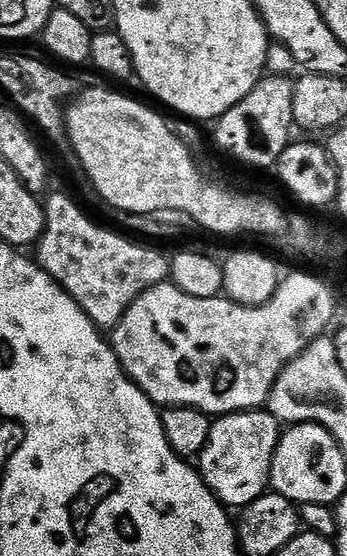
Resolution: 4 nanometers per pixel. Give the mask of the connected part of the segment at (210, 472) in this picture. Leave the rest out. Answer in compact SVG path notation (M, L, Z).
M269 409L245 410L239 414L223 414L213 419L208 436L208 444L200 455L200 473L208 484L214 496L227 508L245 508L251 506L260 495L267 493L272 472L272 460L276 456L278 442L284 433L277 416L270 413Z

